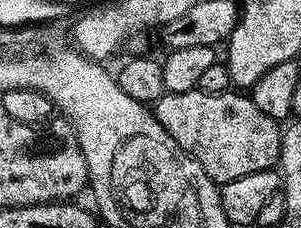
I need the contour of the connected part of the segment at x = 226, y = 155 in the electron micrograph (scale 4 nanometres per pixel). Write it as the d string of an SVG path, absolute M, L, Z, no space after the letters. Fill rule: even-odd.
M238 90L224 94L167 92L152 108L154 117L176 138L189 156L196 158L214 183L221 186L236 178L268 170L279 163L282 154L283 129L279 121L268 118L249 95Z

